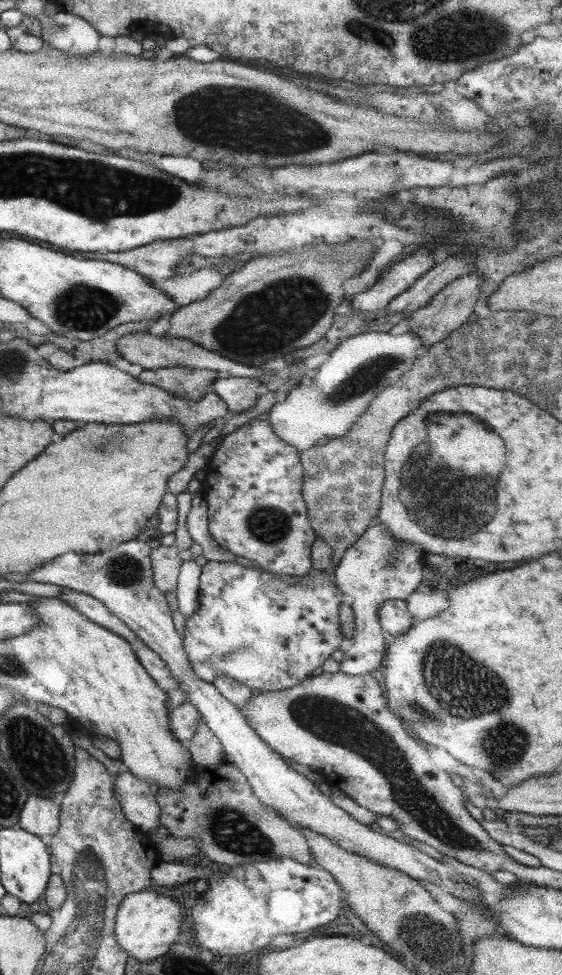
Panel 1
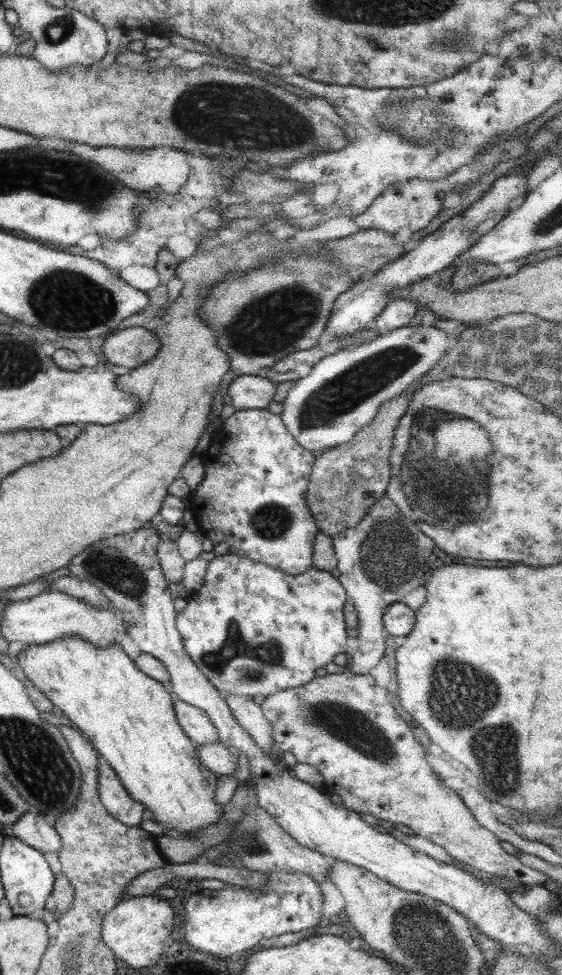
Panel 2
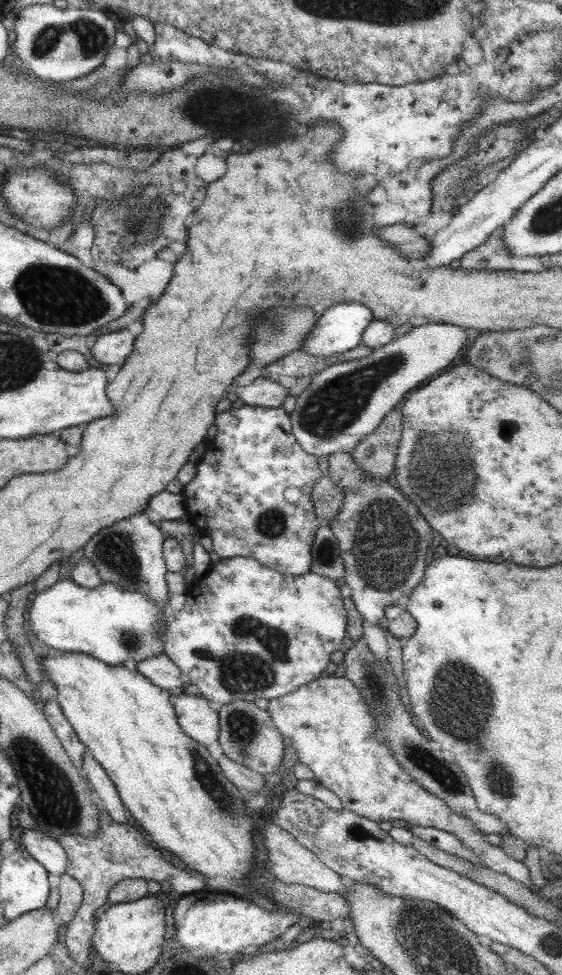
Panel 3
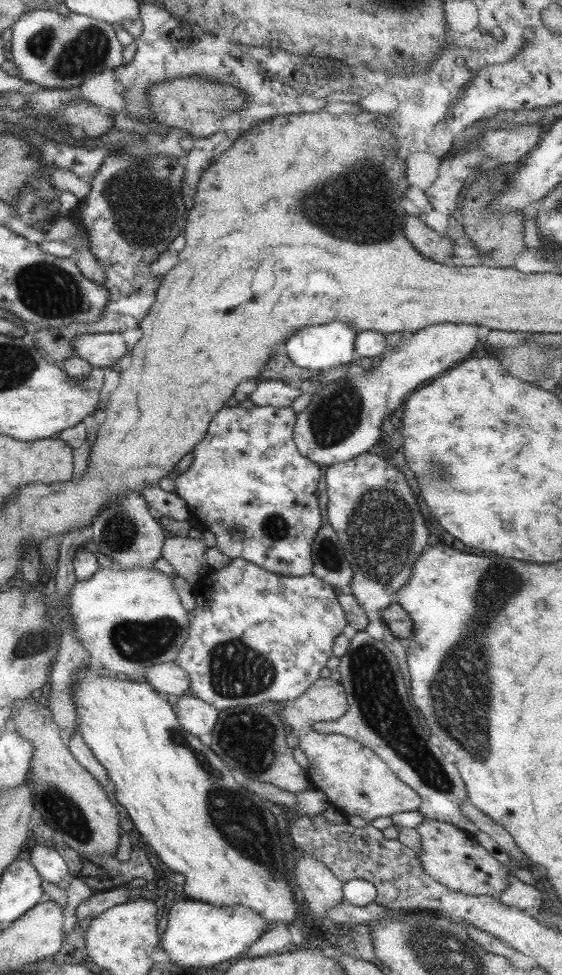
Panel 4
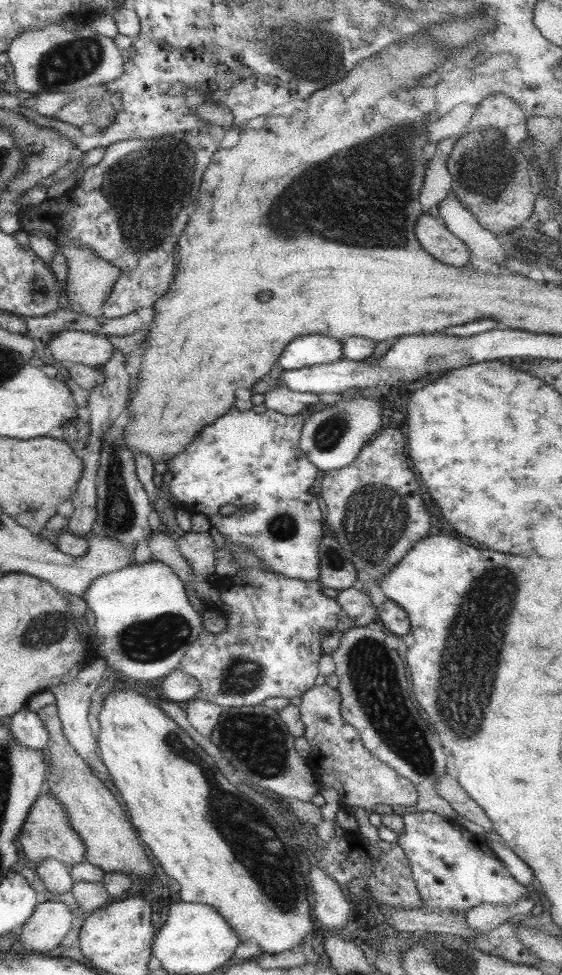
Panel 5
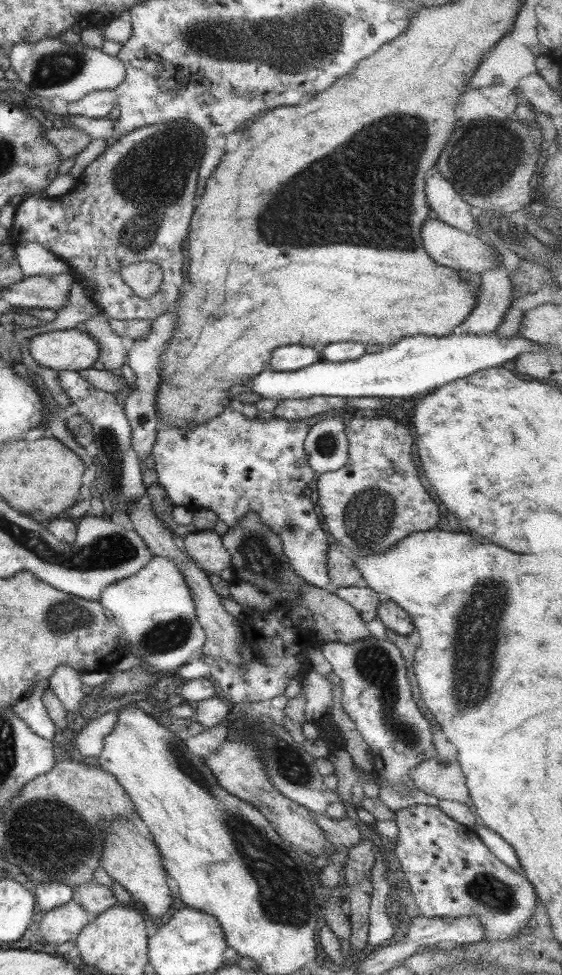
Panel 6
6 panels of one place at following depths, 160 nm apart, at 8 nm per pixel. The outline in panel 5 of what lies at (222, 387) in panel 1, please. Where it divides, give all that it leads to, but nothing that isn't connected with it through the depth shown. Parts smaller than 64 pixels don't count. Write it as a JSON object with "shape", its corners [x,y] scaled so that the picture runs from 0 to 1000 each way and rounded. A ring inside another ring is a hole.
{"shape":[[[493,396],[479,402],[472,402],[468,410],[468,415],[473,419],[507,427],[525,427],[539,424],[564,413],[568,413],[564,405],[521,402],[504,396]]]}

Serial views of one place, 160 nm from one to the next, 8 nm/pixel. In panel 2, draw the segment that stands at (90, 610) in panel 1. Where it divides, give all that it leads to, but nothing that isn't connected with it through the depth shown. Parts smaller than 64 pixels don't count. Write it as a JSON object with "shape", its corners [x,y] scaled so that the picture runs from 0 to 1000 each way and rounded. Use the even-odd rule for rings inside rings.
{"shape":[[[112,590],[93,596],[91,601],[77,604],[77,608],[105,606],[116,610],[133,612],[160,621],[162,624],[194,624],[190,612],[169,600],[126,590]]]}

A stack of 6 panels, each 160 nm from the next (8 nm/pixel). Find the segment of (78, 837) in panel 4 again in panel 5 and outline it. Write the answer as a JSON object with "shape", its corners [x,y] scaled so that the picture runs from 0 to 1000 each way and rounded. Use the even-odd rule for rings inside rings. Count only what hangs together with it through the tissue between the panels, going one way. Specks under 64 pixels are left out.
{"shape":[[[82,723],[66,729],[69,736],[84,748],[84,764],[78,770],[82,783],[87,786],[85,797],[80,800],[84,813],[114,827],[126,849],[148,863],[153,875],[149,882],[187,894],[214,894],[265,903],[272,898],[272,889],[258,877],[254,868],[244,863],[240,850],[226,842],[226,837],[212,828],[208,822],[181,798],[155,786],[153,782],[132,771],[130,765],[119,762],[100,724]]]}

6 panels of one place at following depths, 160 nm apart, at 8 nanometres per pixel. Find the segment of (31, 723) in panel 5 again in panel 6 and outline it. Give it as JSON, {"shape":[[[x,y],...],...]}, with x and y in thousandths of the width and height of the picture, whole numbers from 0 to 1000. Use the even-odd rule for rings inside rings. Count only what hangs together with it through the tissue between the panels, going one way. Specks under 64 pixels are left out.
{"shape":[[[75,696],[43,710],[41,714],[20,724],[23,729],[41,741],[77,759],[93,760],[100,752],[100,745],[85,735],[77,724],[73,713],[85,706],[85,697]]]}

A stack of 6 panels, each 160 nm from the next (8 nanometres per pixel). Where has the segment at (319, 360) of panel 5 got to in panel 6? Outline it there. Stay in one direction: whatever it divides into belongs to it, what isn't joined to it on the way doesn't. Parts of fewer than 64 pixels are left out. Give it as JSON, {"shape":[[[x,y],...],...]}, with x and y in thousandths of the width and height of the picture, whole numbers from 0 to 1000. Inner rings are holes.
{"shape":[[[511,353],[479,362],[475,377],[489,382],[521,382],[566,369],[566,356]]]}

